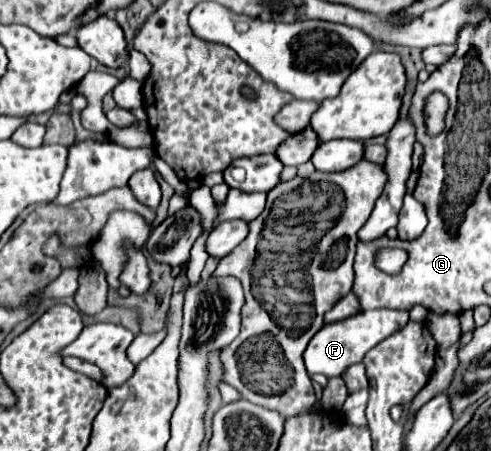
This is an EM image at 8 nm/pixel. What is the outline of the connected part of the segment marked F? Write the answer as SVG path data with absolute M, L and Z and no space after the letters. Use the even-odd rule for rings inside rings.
M365 310L347 320L325 324L311 338L305 350L305 368L309 374L325 374L327 378L341 376L351 364L361 362L367 350L371 350L391 334L399 332L407 322L409 322L409 311L406 310Z

